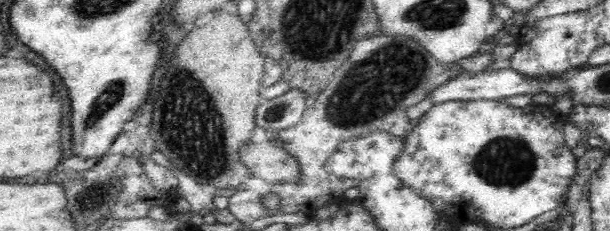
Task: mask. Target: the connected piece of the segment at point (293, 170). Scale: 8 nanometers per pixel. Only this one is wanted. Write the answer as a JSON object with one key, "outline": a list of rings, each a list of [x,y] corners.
{"outline":[[[270,141],[249,143],[239,151],[239,156],[254,177],[263,181],[274,185],[301,181],[299,161]]]}

